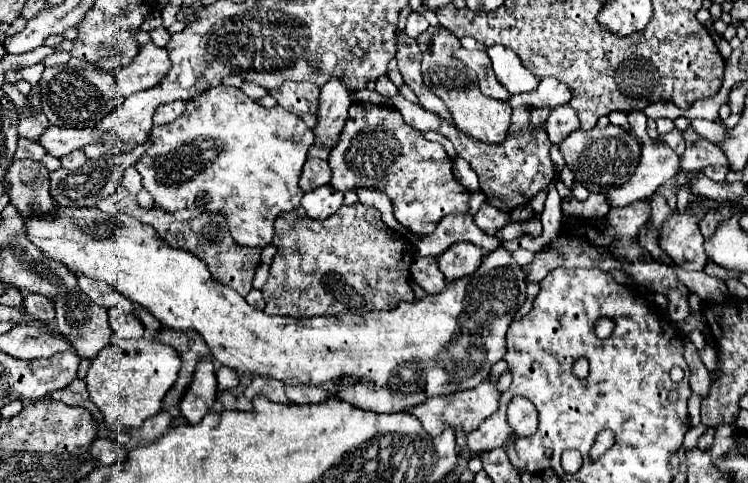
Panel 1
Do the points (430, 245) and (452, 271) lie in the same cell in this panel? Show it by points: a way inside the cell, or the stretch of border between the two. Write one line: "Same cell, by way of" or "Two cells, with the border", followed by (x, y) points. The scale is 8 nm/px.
Two cells, with the border (437, 259), (441, 257), (441, 254), (445, 253), (445, 250), (461, 242), (470, 242), (486, 253)

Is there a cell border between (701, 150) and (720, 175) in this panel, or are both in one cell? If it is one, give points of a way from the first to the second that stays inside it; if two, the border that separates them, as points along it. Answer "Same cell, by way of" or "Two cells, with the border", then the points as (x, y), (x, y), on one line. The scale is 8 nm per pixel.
Two cells, with the border (699, 172), (701, 169), (705, 167), (728, 166)

